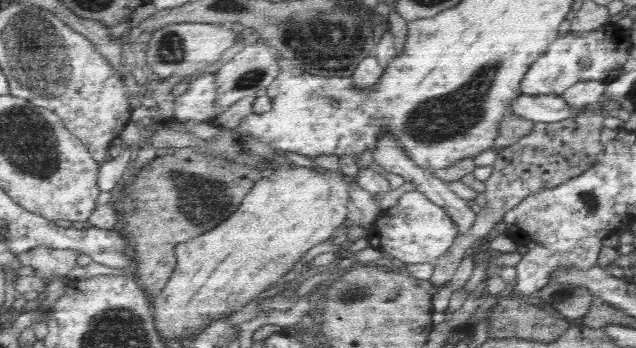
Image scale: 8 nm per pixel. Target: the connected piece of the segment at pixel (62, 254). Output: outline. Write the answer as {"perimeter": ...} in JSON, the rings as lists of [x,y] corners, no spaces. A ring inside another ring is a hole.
{"perimeter":[[[35,247],[17,255],[20,265],[32,267],[41,280],[54,278],[66,280],[66,275],[78,264],[76,259],[81,253],[75,249],[52,249],[51,247]]]}

